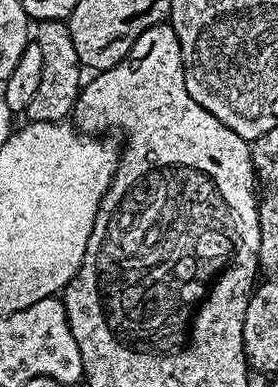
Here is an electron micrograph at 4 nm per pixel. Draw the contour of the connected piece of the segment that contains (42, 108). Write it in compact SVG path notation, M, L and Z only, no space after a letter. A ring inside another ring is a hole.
M65 21L36 22L35 43L43 55L43 75L39 75L37 90L31 103L27 103L24 116L39 123L64 122L72 114L83 84L83 66L75 52L68 24Z

